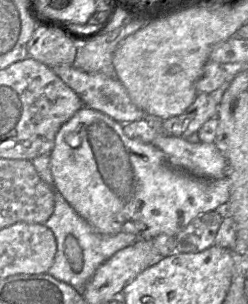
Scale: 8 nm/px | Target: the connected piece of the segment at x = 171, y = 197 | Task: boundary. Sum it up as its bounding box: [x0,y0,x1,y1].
[49,106,231,239]

